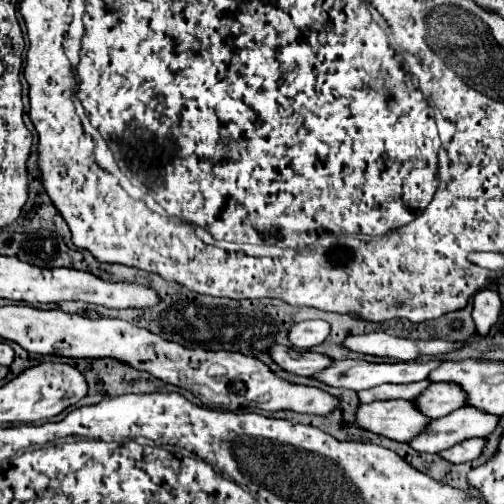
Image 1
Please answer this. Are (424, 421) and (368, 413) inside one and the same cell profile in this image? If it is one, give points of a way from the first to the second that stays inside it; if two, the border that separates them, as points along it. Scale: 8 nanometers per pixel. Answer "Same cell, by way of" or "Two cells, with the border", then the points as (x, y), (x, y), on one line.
Same cell, by way of (401, 417)

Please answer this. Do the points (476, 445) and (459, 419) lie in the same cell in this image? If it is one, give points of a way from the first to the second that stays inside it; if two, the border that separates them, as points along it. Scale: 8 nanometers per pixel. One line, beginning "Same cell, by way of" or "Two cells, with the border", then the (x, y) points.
Two cells, with the border (439, 454), (460, 442), (464, 442), (464, 440), (486, 438)

